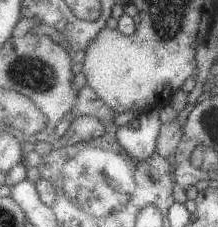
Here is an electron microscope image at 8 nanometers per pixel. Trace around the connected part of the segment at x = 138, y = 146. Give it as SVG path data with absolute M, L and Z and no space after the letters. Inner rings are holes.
M148 109L138 115L139 126L135 130L127 125L116 129L116 142L123 148L123 154L130 161L142 162L155 151L156 138L160 130L159 109Z

